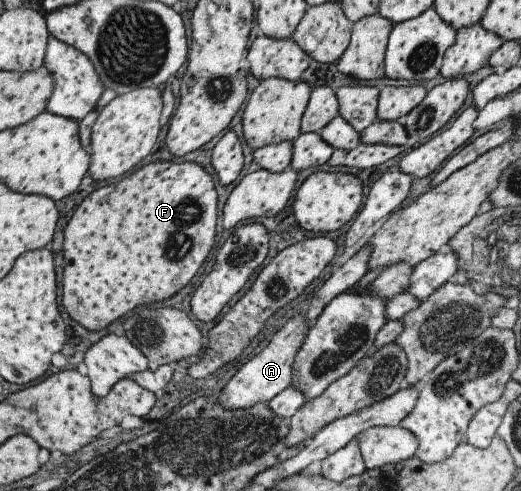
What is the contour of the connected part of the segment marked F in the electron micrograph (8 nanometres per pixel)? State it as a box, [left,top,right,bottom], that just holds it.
[60,161,217,331]

